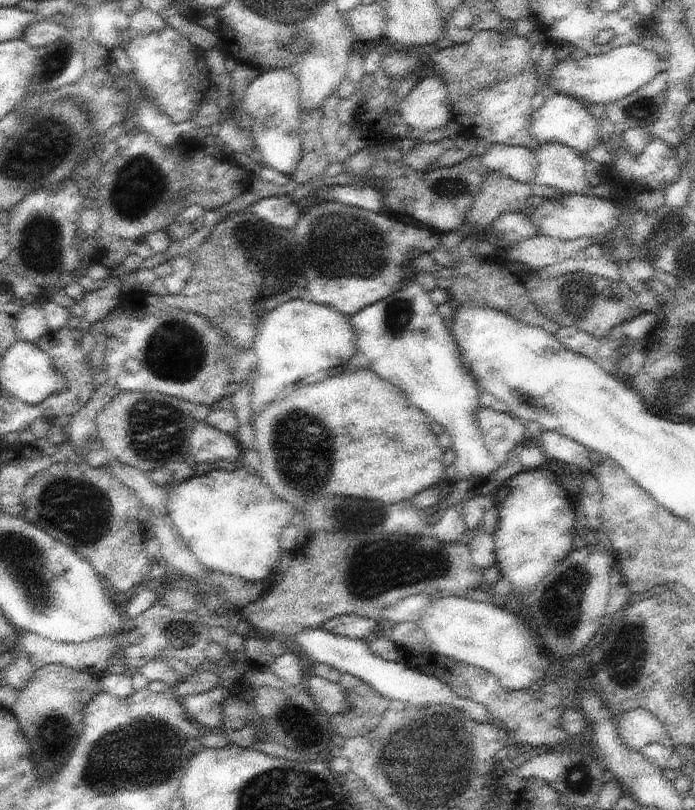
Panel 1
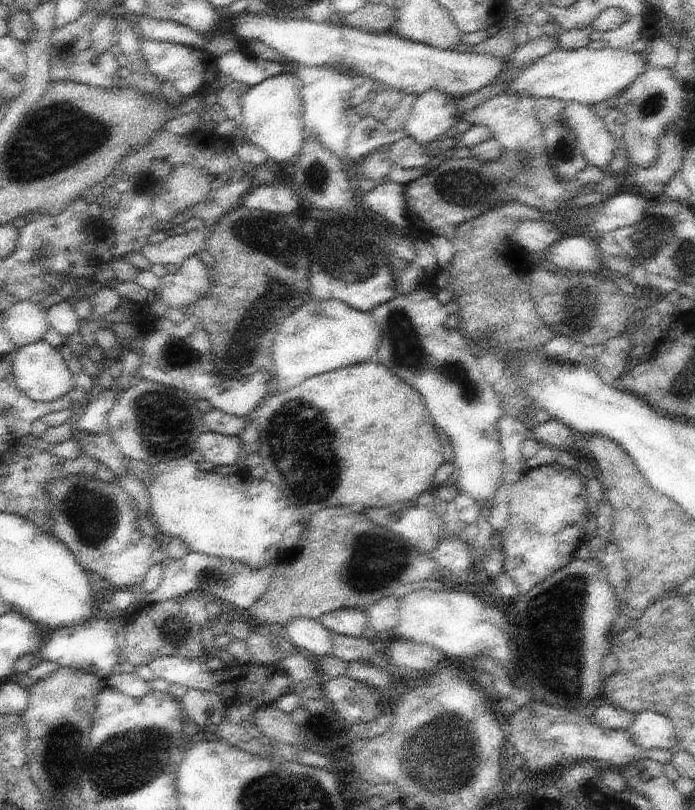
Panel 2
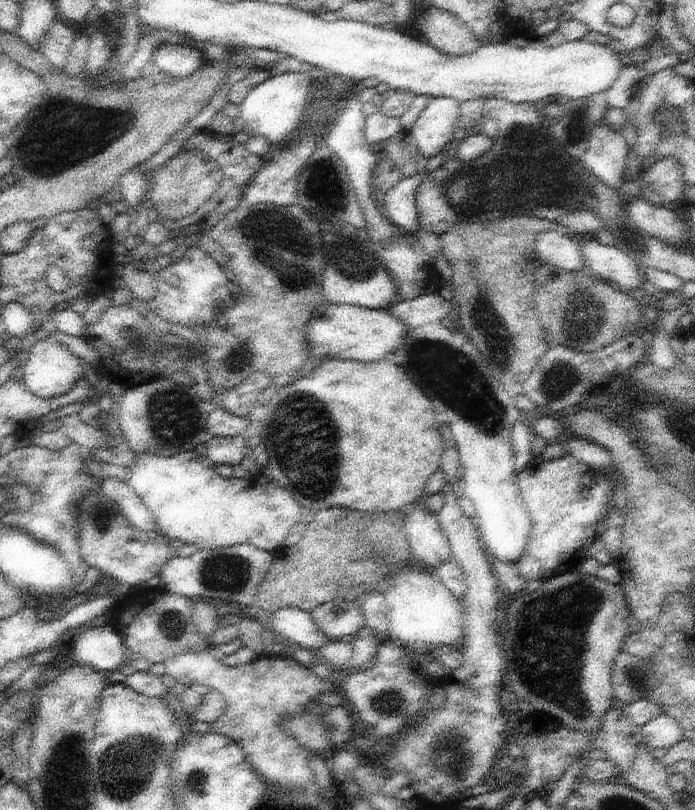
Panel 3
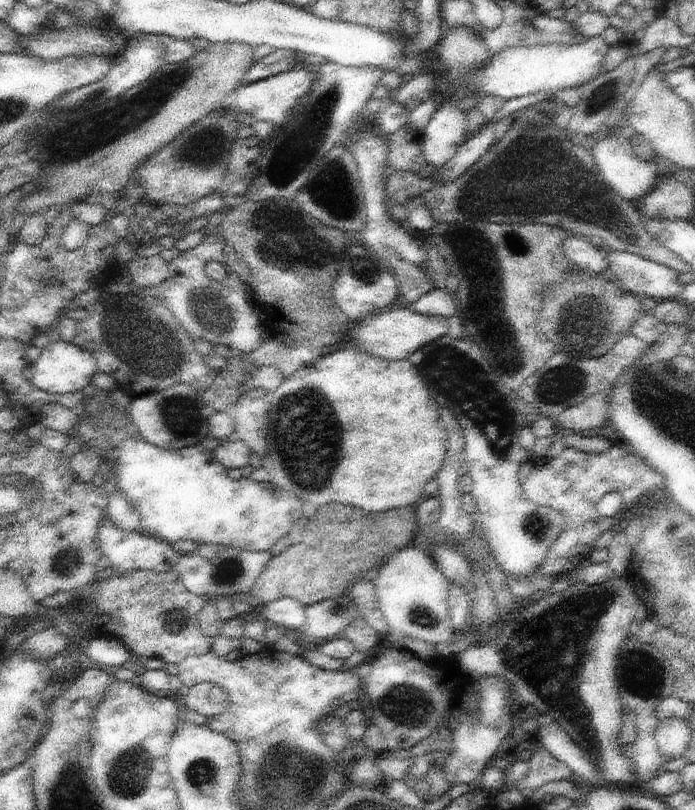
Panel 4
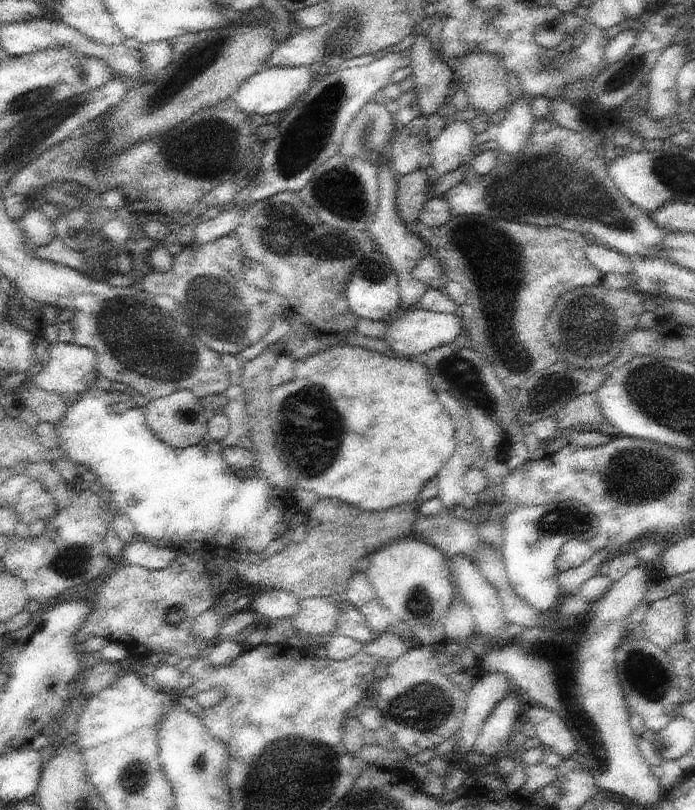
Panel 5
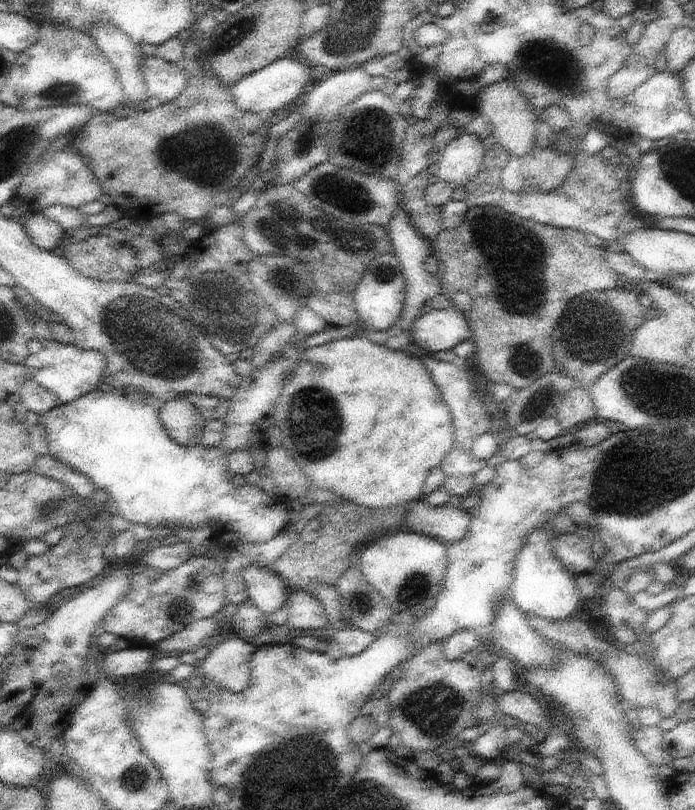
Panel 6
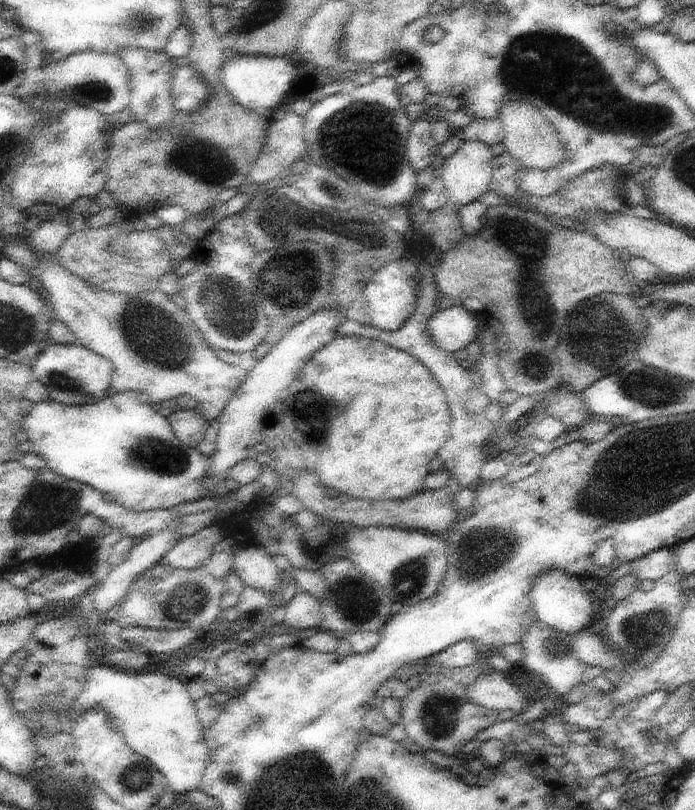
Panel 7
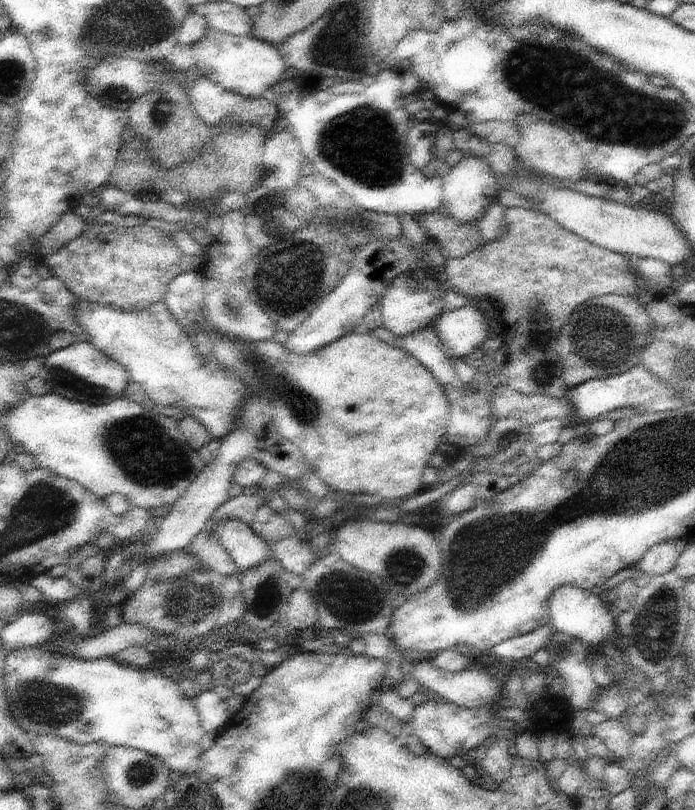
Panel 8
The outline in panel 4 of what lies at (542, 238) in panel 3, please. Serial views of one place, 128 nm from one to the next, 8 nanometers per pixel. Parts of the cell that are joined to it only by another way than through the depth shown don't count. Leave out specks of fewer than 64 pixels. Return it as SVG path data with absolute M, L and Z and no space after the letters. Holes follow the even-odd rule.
M579 235L565 240L565 253L580 268L592 273L609 273L610 261L605 248L598 248Z

